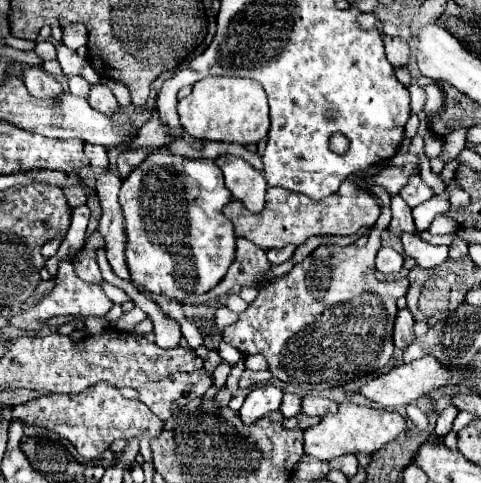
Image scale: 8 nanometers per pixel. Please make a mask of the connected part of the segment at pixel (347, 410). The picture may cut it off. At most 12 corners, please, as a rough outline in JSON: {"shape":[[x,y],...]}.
{"shape":[[340,404],[304,432],[330,462],[374,454],[406,428],[398,412]]}

